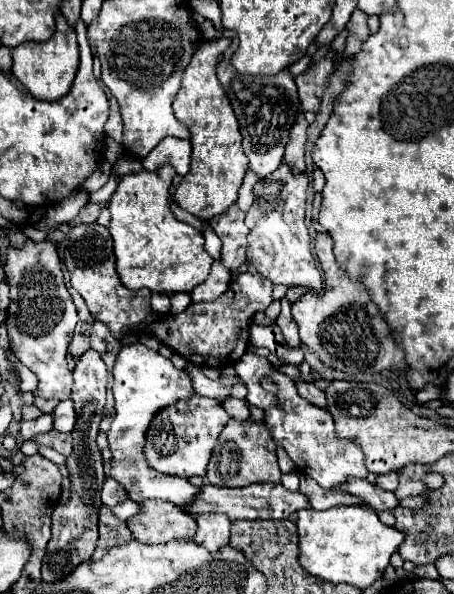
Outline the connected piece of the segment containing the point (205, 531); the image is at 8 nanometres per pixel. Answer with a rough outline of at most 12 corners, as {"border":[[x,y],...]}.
{"border":[[226,513],[196,517],[194,541],[218,551],[230,541]]}

